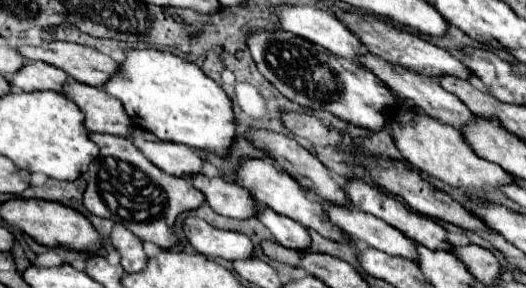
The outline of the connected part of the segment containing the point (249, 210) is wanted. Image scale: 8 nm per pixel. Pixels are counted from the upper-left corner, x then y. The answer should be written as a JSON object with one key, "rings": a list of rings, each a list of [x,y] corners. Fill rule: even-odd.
{"rings":[[[196,174],[192,184],[206,196],[206,202],[214,208],[214,212],[228,218],[252,218],[258,214],[260,204],[234,180],[224,180],[222,176],[208,178],[204,174]]]}

